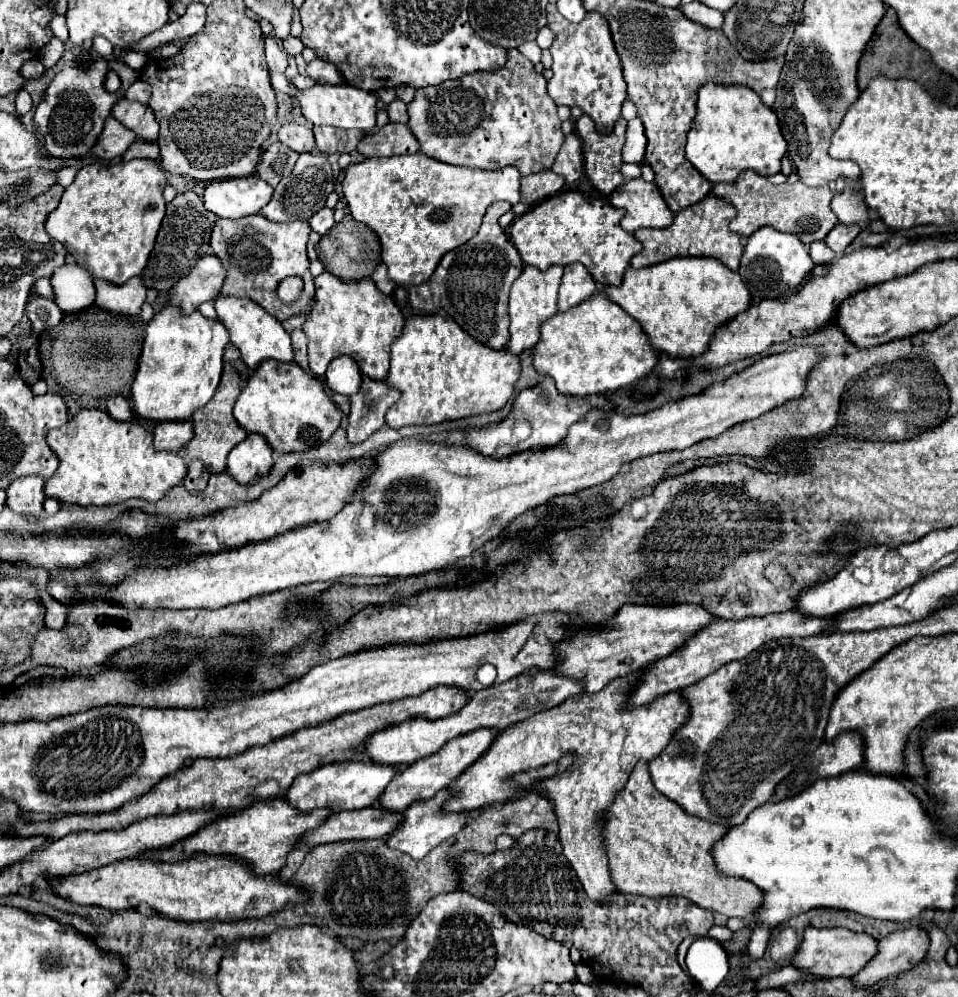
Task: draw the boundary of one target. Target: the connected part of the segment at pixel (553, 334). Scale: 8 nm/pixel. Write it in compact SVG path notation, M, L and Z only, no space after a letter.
M595 293L585 303L565 313L555 313L551 319L547 319L541 325L541 337L533 347L533 367L537 375L541 379L551 377L559 393L577 397L605 395L621 387L627 387L643 379L655 367L655 363L657 363L657 351L649 345L647 337L641 331L641 325L631 315L621 311L613 301L609 301L605 293Z

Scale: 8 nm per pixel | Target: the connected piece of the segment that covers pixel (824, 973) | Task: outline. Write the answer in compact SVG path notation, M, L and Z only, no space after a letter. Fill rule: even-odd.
M807 927L803 941L791 959L791 965L797 967L801 973L811 973L819 979L831 979L831 977L849 977L855 975L877 951L877 941L867 933L853 933L849 929L817 929Z

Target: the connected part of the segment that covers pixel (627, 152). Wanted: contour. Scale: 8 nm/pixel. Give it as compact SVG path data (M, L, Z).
M631 119L627 125L627 141L622 149L625 163L641 163L645 157L645 131L641 119Z

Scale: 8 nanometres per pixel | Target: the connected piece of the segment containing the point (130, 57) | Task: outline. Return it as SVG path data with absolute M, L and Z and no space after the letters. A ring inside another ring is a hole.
M129 51L123 56L123 61L133 70L141 69L147 60L147 55L133 51Z

